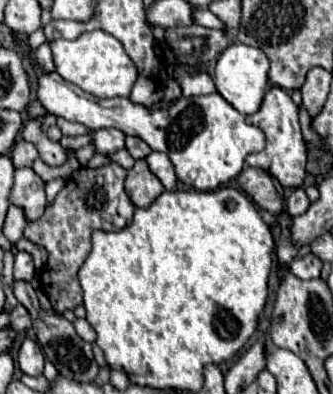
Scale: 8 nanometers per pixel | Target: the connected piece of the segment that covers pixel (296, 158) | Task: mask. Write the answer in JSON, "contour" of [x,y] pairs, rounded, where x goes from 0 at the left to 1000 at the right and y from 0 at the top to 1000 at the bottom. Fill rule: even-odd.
{"contour":[[[811,221],[805,236],[793,241],[787,272],[763,292],[745,292],[739,307],[751,317],[781,322],[799,343],[799,378],[781,388],[745,393],[739,414],[805,434],[817,449],[829,449],[847,464],[847,475],[871,475],[871,480],[901,475],[919,449],[925,398],[919,398],[919,363],[913,363],[913,348],[901,338],[901,312],[895,312],[895,266],[883,266],[871,236],[841,221]]]}

